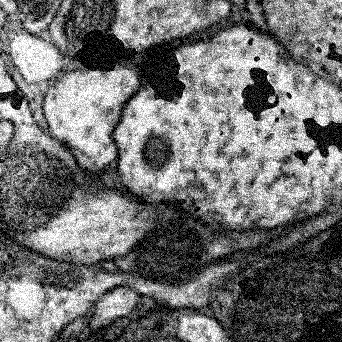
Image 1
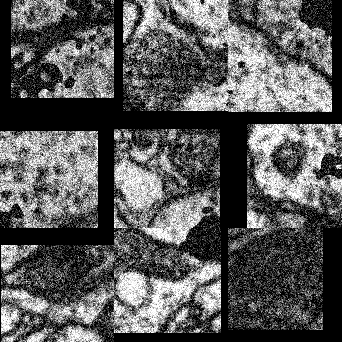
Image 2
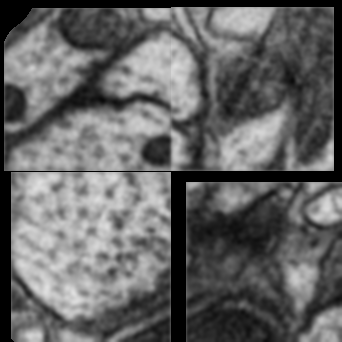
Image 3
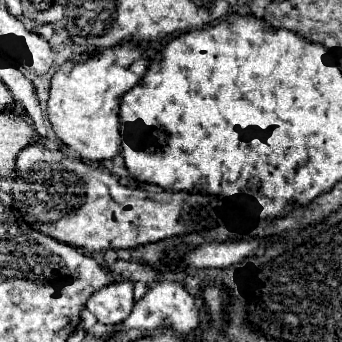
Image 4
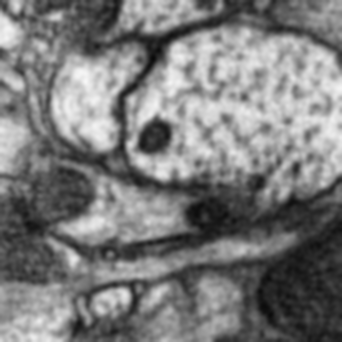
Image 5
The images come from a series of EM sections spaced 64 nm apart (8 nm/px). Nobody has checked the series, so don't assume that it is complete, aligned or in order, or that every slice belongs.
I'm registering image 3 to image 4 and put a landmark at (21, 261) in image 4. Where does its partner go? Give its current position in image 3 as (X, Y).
(321, 104)

